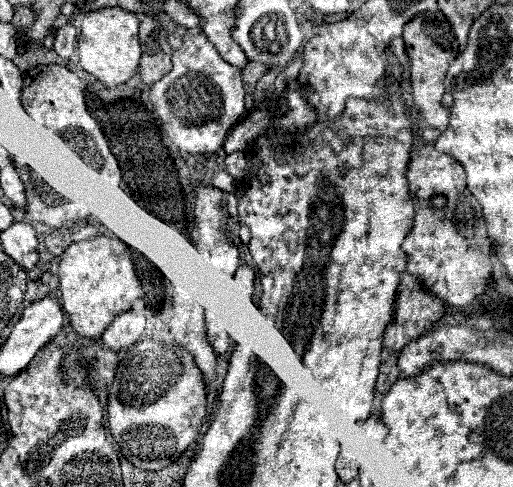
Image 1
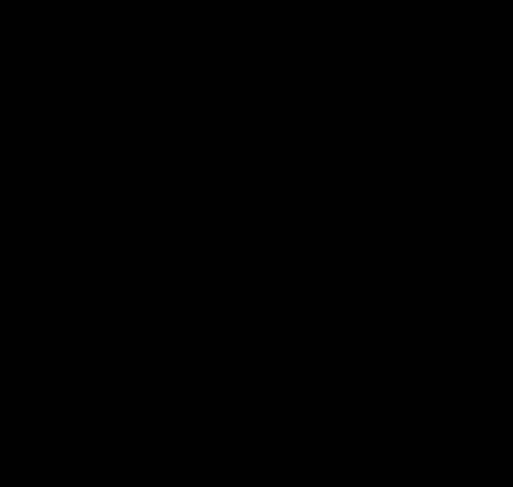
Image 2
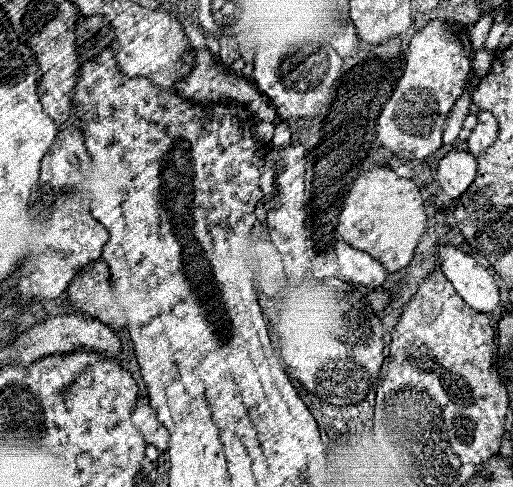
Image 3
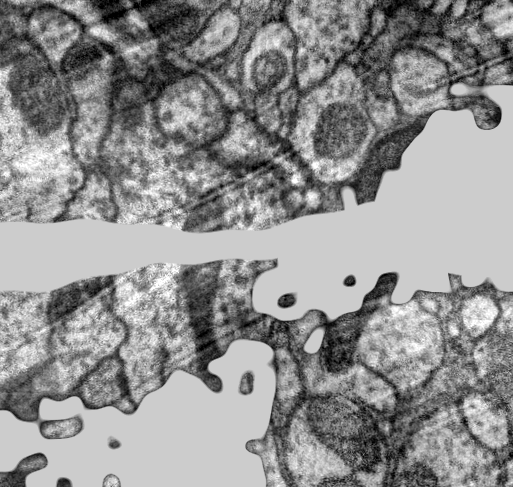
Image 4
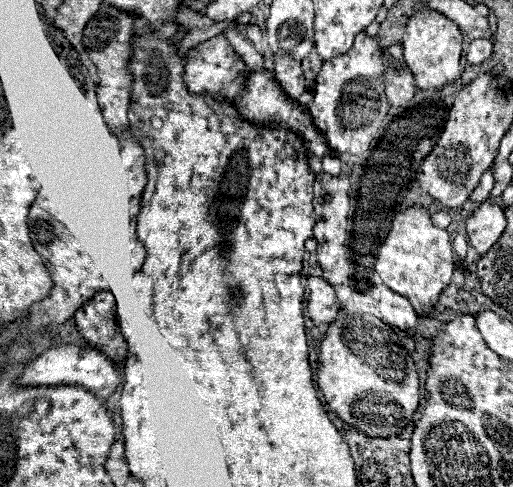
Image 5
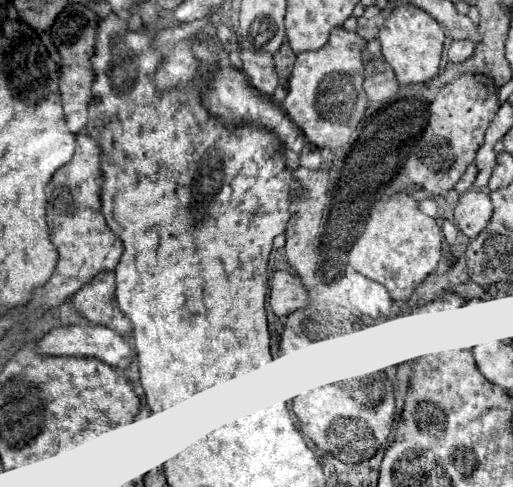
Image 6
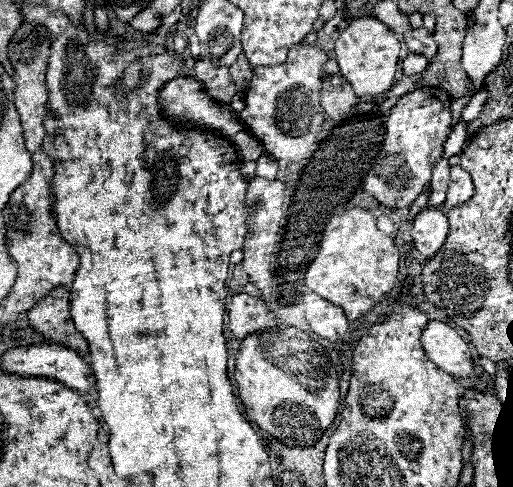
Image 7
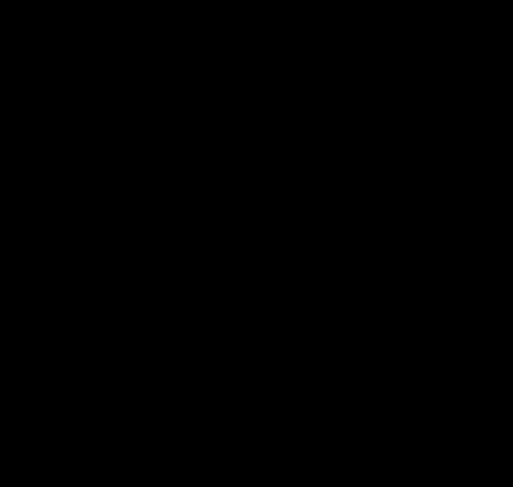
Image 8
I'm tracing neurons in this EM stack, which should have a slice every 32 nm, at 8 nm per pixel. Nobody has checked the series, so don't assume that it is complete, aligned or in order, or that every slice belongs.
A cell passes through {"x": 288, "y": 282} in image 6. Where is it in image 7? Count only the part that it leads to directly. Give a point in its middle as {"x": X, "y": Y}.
{"x": 247, "y": 314}

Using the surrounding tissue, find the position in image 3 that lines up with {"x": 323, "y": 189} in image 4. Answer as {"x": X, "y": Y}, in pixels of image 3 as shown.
{"x": 293, "y": 122}

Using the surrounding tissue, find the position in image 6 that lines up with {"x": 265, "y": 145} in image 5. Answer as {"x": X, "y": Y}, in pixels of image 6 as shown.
{"x": 237, "y": 150}

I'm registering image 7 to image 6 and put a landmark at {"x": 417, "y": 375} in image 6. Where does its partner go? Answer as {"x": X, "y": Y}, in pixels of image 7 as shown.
{"x": 362, "y": 360}

